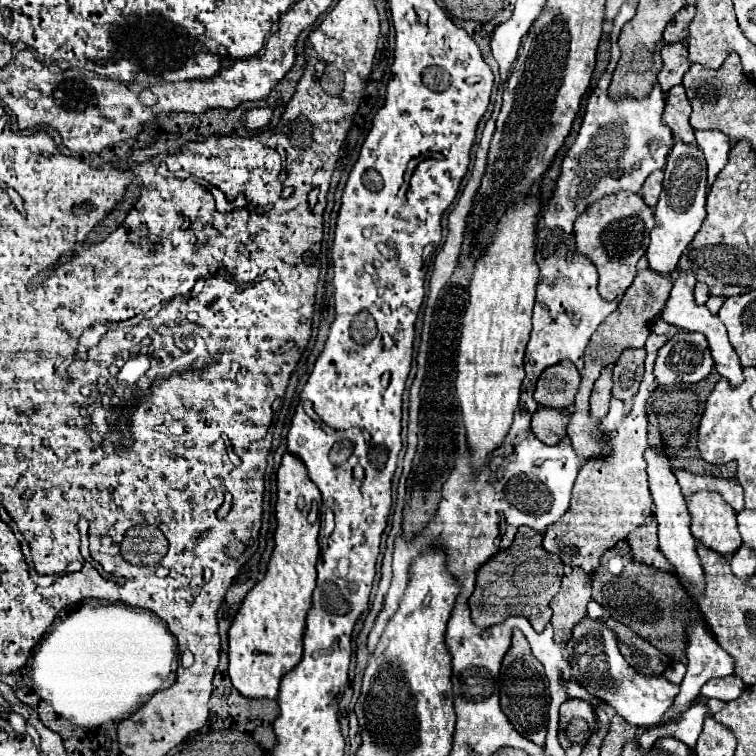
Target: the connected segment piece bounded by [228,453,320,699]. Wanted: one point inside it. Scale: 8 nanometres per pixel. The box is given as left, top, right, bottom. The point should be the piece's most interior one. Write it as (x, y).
(266, 637)

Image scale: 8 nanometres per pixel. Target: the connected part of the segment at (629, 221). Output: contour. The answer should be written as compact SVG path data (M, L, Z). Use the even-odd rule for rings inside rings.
M616 191L598 201L594 201L584 213L578 215L574 223L576 235L576 249L590 257L600 273L598 293L612 301L620 299L624 291L632 285L636 275L636 265L640 257L646 253L648 235L654 227L652 209L644 203L638 193L630 191Z

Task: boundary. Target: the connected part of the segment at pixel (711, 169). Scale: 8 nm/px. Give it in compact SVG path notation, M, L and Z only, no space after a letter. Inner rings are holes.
M696 131L696 143L700 145L702 153L706 155L708 189L710 189L716 175L728 163L728 153L732 149L732 143L730 143L730 137L720 131Z

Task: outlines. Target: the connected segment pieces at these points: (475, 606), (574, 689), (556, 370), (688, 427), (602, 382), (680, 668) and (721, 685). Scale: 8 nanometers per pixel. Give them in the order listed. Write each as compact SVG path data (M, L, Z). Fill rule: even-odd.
M520 527L514 543L478 569L476 589L468 601L474 625L492 627L512 615L520 615L526 617L536 631L542 631L550 623L550 601L560 589L562 575L562 561L542 547L542 535L530 527Z
M570 681L570 683L566 685L566 691L568 691L568 695L570 695L572 699L584 699L584 701L590 701L592 705L600 705L600 701L596 701L596 697L588 697L588 693L586 693L576 681Z
M560 361L548 369L538 379L534 399L542 407L572 407L578 393L580 373L570 361Z
M714 369L704 381L696 383L696 385L672 385L672 387L656 387L652 401L648 401L648 443L656 449L660 449L660 453L668 455L668 459L672 461L674 469L686 469L698 475L712 475L712 477L722 477L722 479L732 479L736 477L736 463L726 463L722 467L716 465L708 465L704 463L704 459L698 453L696 447L696 431L698 431L698 423L704 411L704 405L708 401L708 395L712 393L714 385L720 381L720 373Z
M602 369L602 375L594 383L592 397L590 397L590 413L592 413L592 417L604 419L604 415L608 413L608 403L612 399L610 389L612 389L612 369Z
M672 663L672 665L666 669L664 675L668 675L668 679L670 679L672 683L680 685L682 679L684 679L684 675L686 675L686 665L682 665L682 663Z
M728 675L728 677L718 677L718 679L710 679L706 685L702 685L700 695L710 699L720 699L720 701L734 701L744 693L746 685L742 683L740 677L736 675Z

